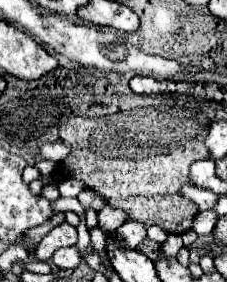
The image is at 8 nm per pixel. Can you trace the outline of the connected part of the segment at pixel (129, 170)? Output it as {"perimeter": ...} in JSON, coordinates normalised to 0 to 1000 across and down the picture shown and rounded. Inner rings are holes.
{"perimeter":[[[771,333],[736,340],[736,362],[700,362],[700,376],[665,362],[665,376],[577,376],[577,390],[524,390],[524,404],[454,418],[286,418],[260,447],[260,489],[313,539],[233,617],[242,645],[286,631],[357,638],[392,674],[454,695],[480,730],[533,738],[559,780],[639,801],[692,794],[762,830],[824,823],[877,738],[841,709],[797,702],[780,674],[833,645],[841,574],[921,553],[894,496],[930,426],[894,369],[921,362],[833,333]]]}

